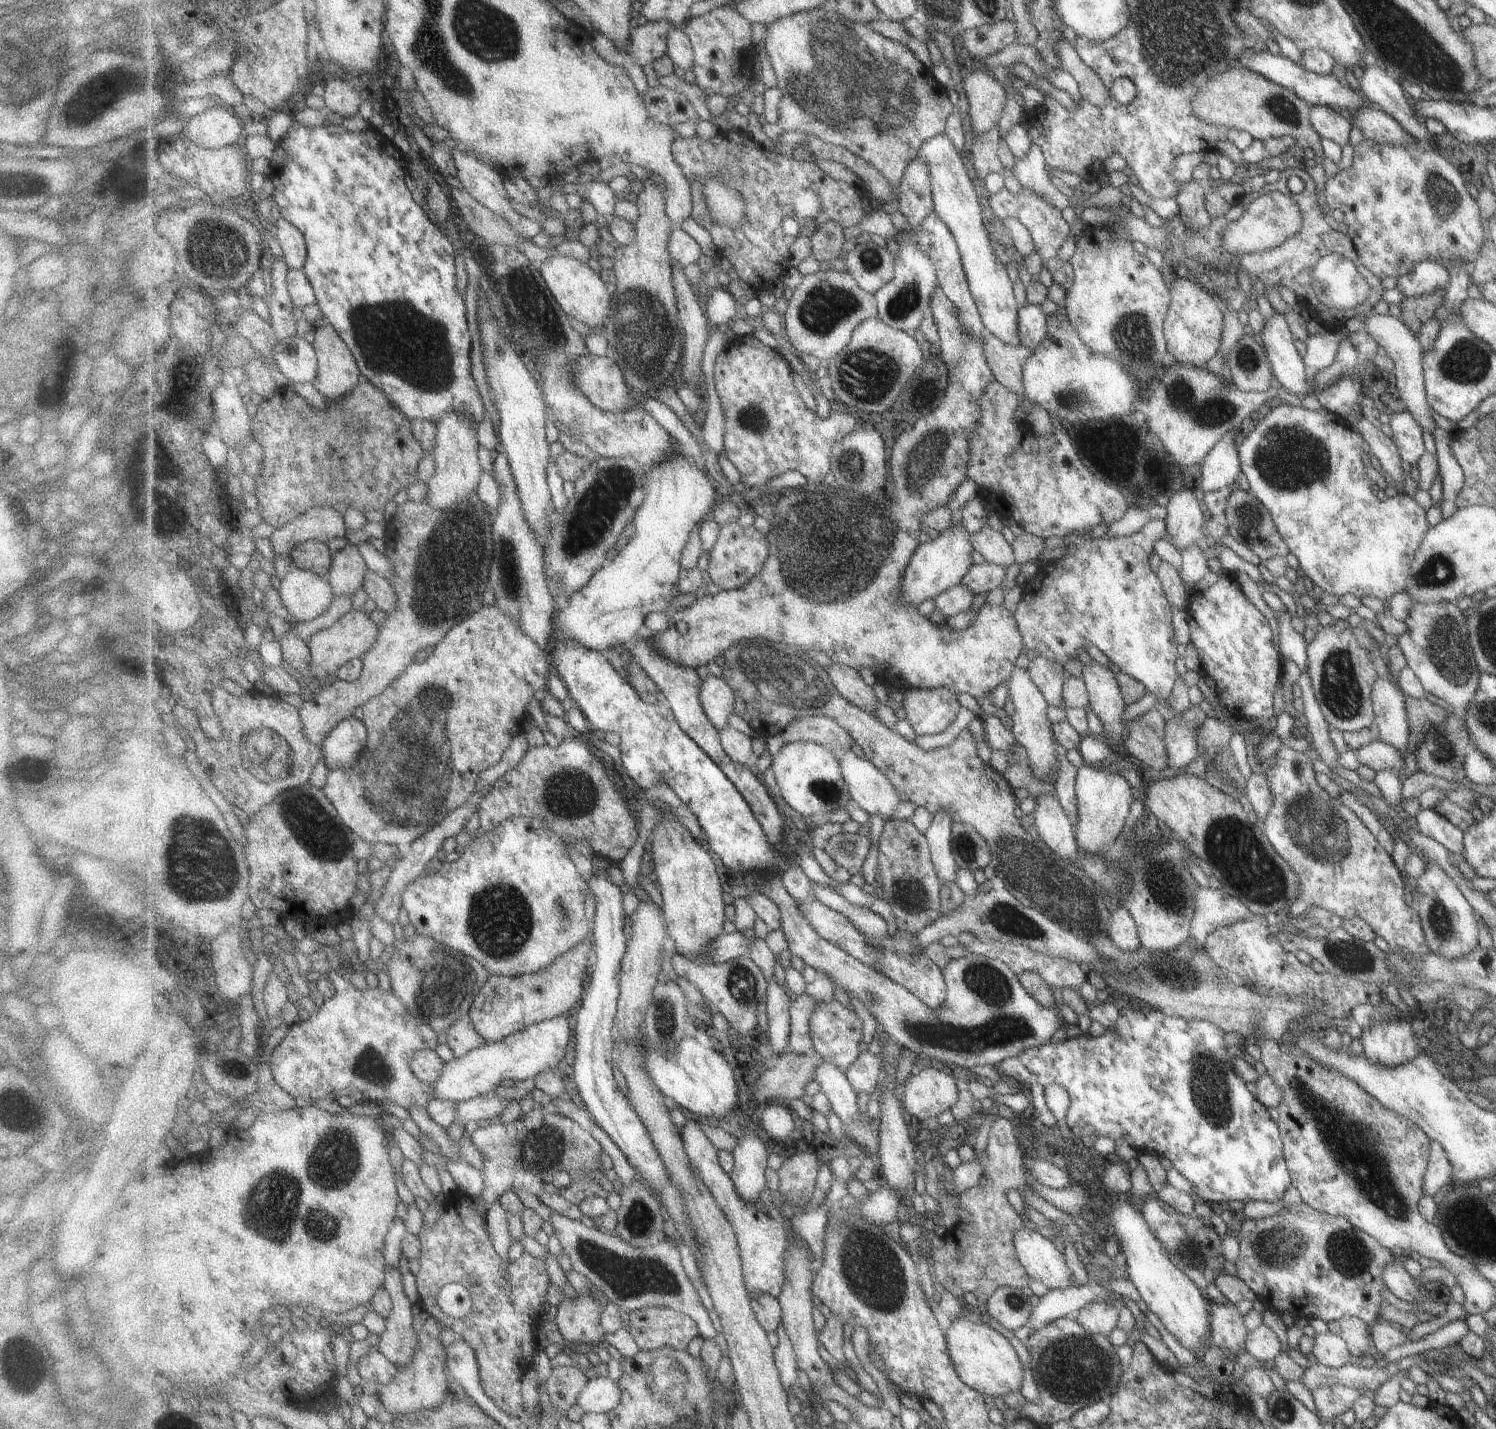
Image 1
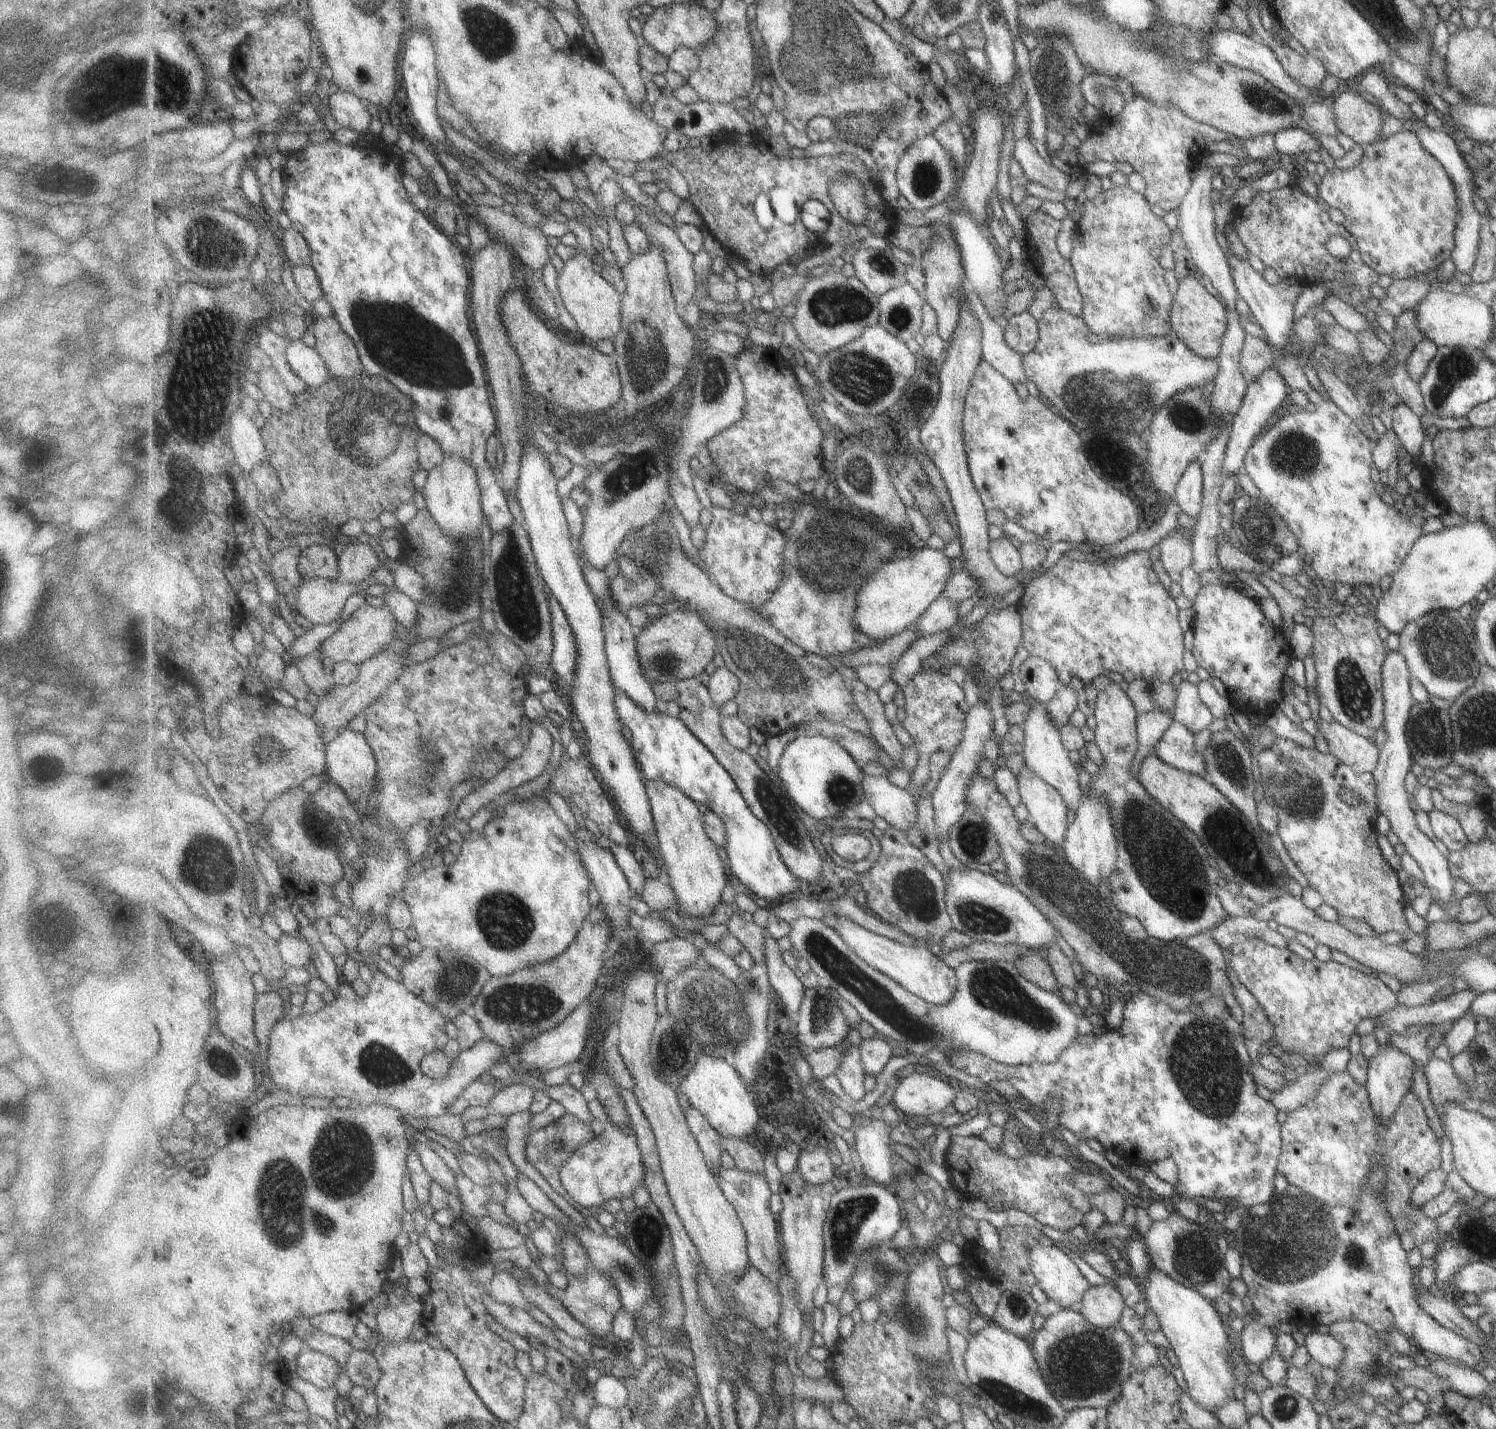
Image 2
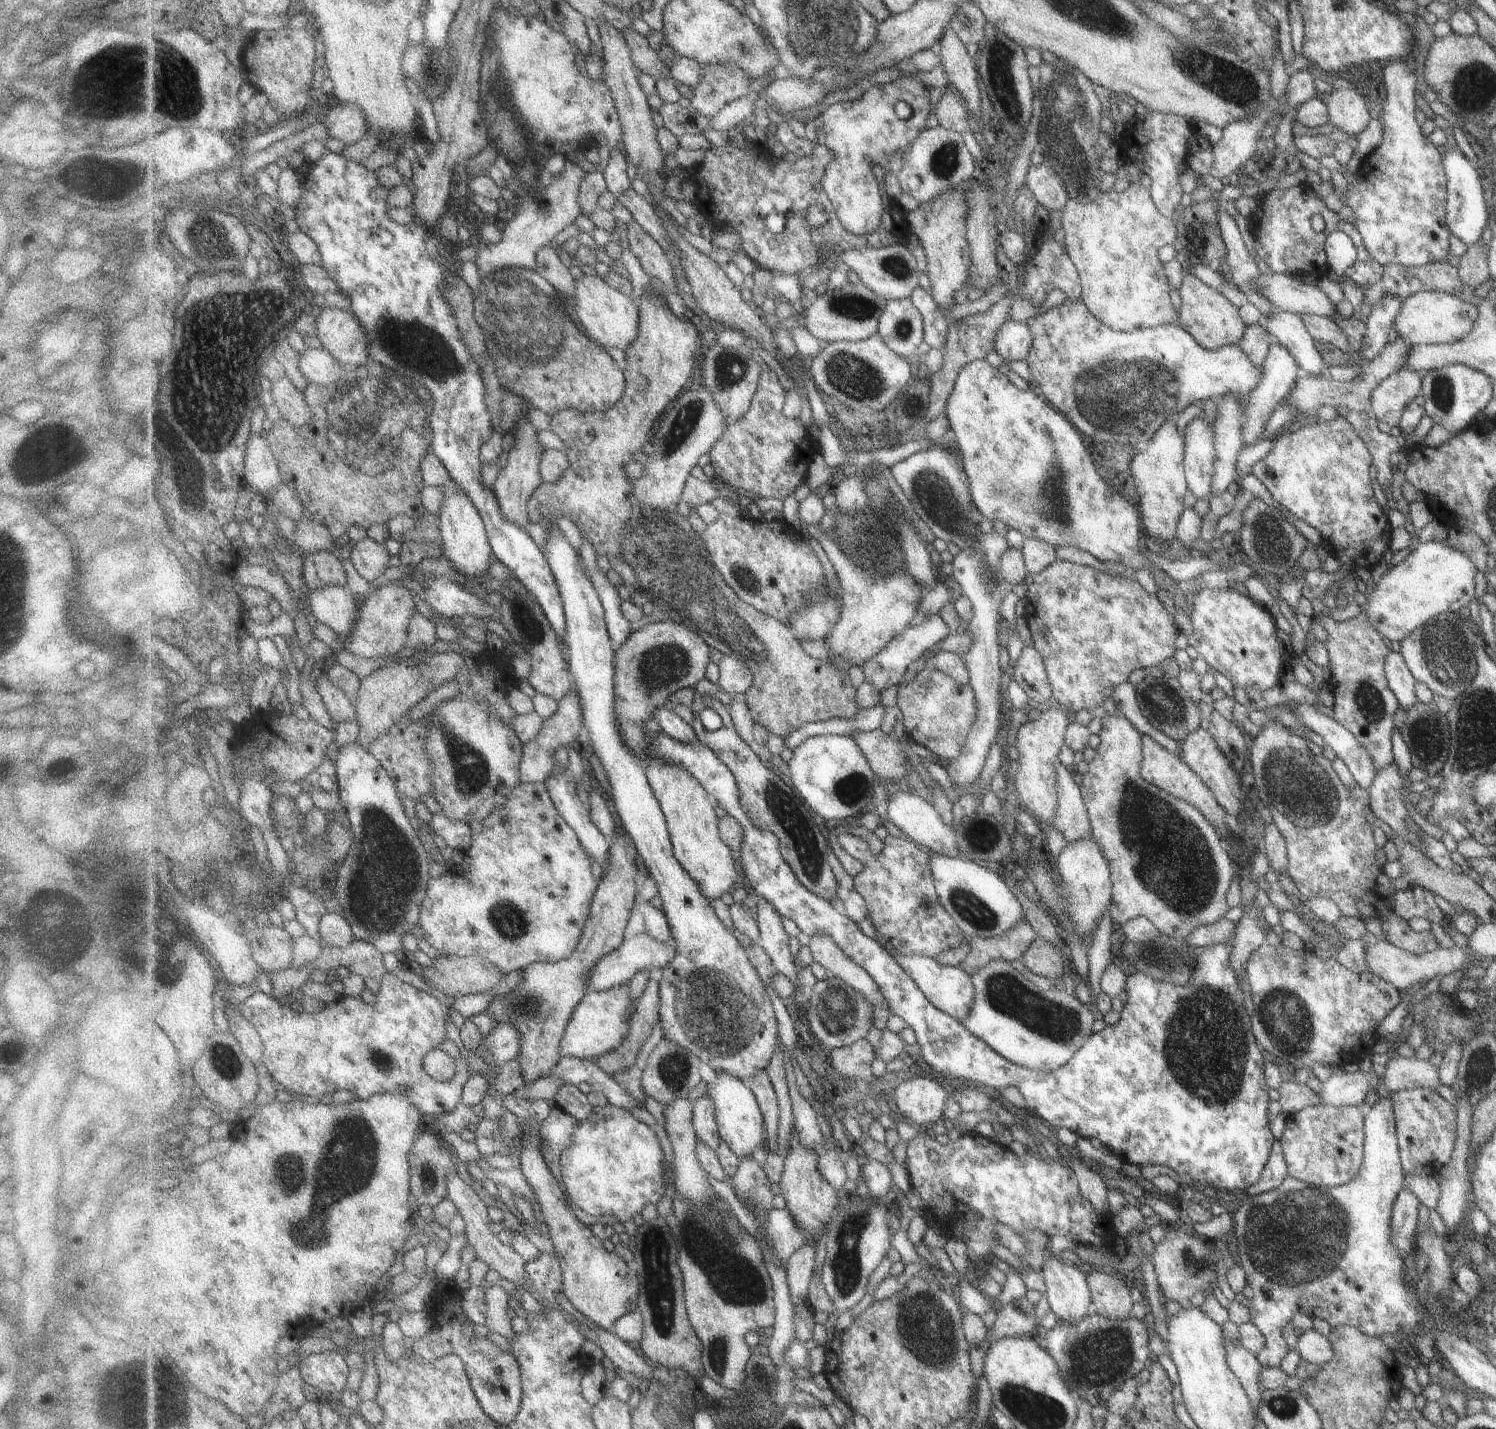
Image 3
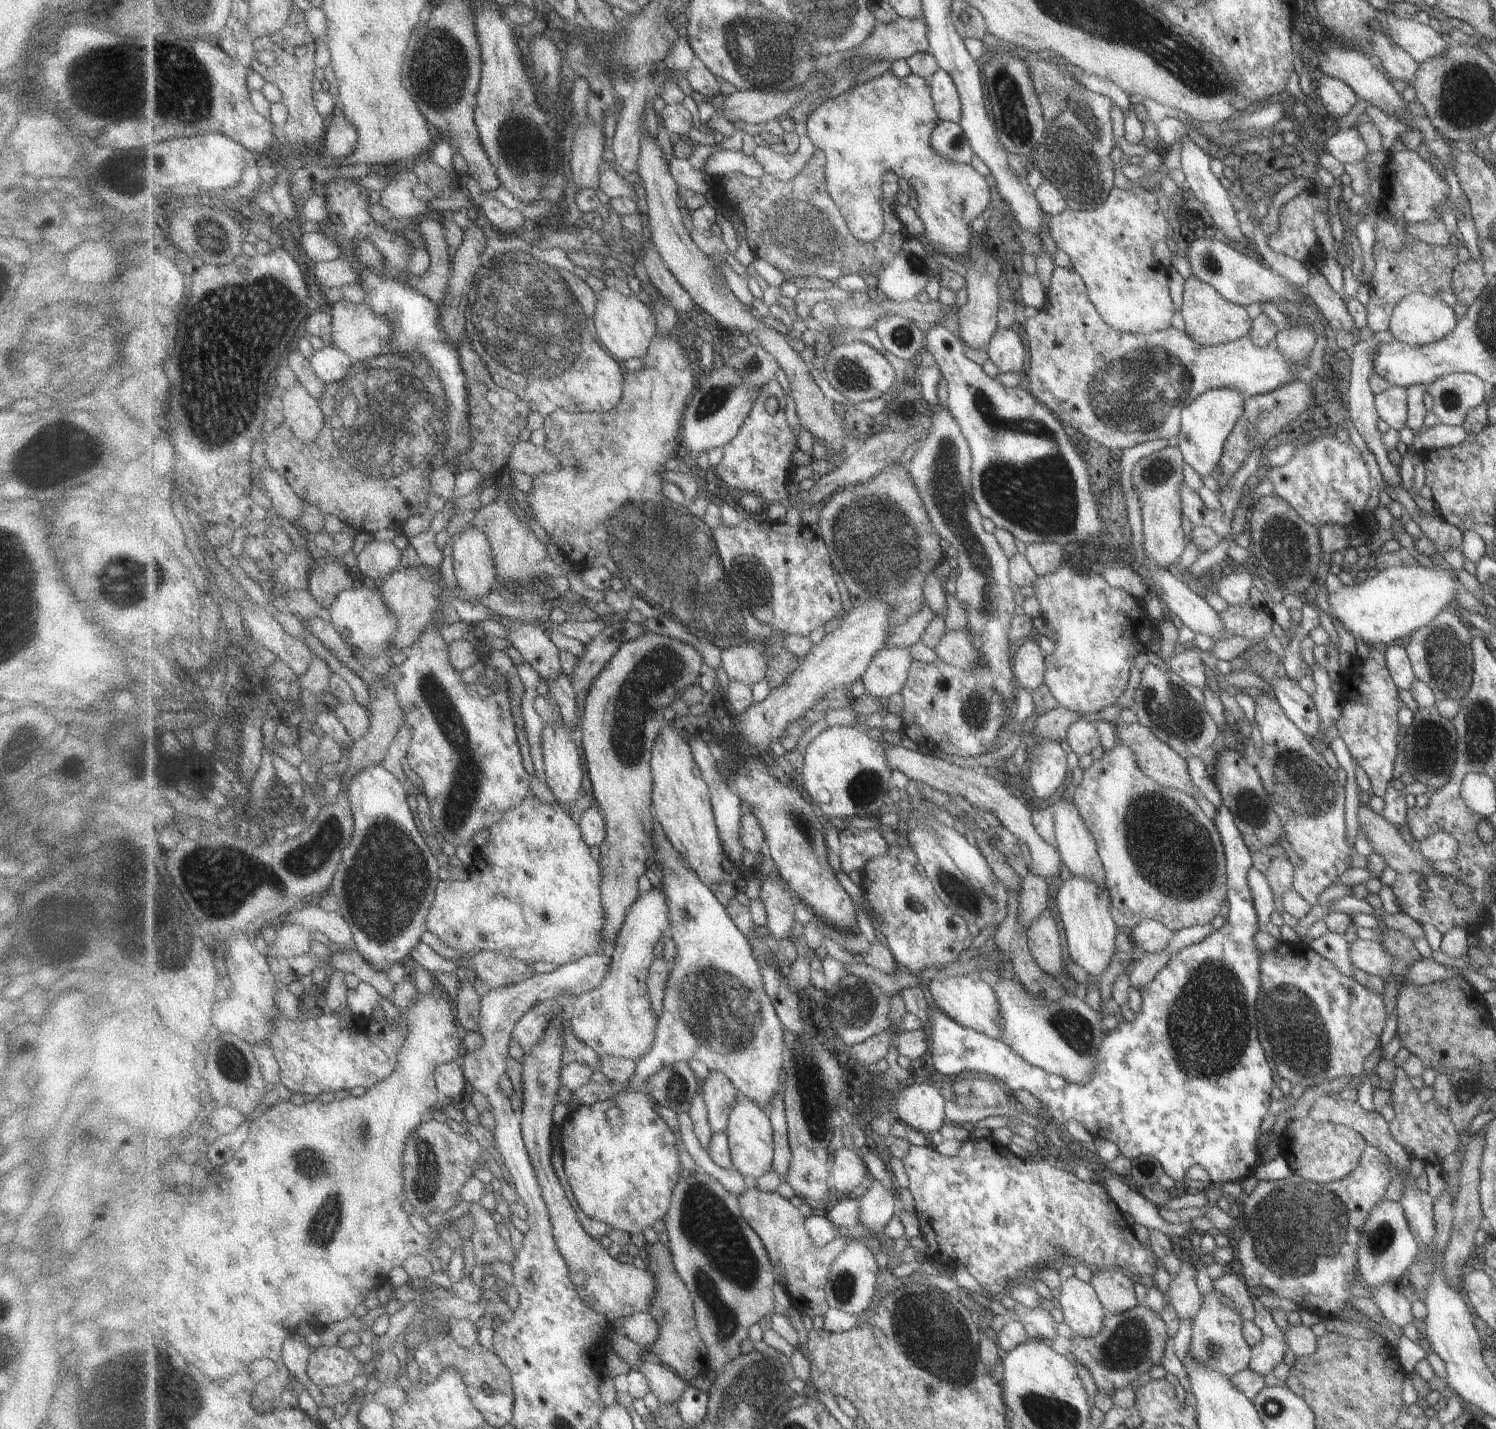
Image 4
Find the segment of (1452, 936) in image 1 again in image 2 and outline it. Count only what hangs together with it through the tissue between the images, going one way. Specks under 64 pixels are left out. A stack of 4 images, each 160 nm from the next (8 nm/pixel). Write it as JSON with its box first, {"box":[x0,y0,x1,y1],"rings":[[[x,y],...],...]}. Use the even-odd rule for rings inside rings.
{"box":[1370,651,1458,921],"rings":[[[1386,651],[1380,668],[1380,691],[1382,696],[1383,722],[1381,728],[1385,731],[1387,739],[1379,744],[1376,765],[1370,772],[1374,784],[1374,803],[1379,814],[1383,814],[1390,824],[1390,831],[1395,833],[1397,841],[1405,847],[1405,852],[1415,860],[1423,874],[1424,894],[1431,896],[1432,902],[1441,902],[1440,907],[1448,919],[1444,921],[1457,921],[1458,902],[1451,898],[1454,878],[1449,875],[1446,865],[1447,857],[1439,853],[1435,844],[1425,834],[1421,833],[1415,825],[1415,817],[1409,806],[1411,797],[1405,792],[1403,778],[1409,772],[1412,758],[1406,743],[1406,720],[1409,709],[1414,700],[1409,694],[1410,676],[1404,658],[1397,651]]]}

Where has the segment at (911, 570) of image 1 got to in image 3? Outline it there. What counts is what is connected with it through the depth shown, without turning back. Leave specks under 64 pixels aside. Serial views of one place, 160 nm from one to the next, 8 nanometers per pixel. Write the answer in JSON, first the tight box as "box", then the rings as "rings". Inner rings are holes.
{"box":[817,534,929,673],"rings":[[[818,534],[817,539],[832,563],[842,588],[842,616],[826,638],[830,648],[830,660],[827,661],[837,670],[846,673],[849,668],[862,667],[870,658],[881,653],[916,620],[922,596],[929,589],[923,587],[907,570],[895,571],[884,577],[870,575],[853,564],[829,534]]]}

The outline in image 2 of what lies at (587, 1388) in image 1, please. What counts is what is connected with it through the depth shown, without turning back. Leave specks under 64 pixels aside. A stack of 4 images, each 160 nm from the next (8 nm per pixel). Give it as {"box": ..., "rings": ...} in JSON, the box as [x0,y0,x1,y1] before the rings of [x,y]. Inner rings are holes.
{"box":[591,1373,630,1410],"rings":[[[605,1373],[592,1380],[591,1388],[596,1404],[615,1410],[623,1408],[629,1400],[630,1392],[621,1378]]]}

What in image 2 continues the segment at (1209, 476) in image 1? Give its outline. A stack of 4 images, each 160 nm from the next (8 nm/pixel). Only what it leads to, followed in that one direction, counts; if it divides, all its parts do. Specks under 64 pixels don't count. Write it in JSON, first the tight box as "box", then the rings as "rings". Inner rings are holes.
{"box":[1222,363,1290,476],"rings":[[[1275,363],[1269,365],[1254,381],[1248,383],[1242,403],[1231,421],[1224,460],[1222,461],[1223,476],[1235,475],[1235,473],[1241,471],[1242,460],[1248,446],[1258,437],[1261,428],[1264,428],[1263,424],[1272,419],[1272,415],[1277,415],[1277,411],[1281,408],[1279,404],[1283,402],[1283,399],[1288,396],[1290,391],[1283,377],[1279,375]]]}

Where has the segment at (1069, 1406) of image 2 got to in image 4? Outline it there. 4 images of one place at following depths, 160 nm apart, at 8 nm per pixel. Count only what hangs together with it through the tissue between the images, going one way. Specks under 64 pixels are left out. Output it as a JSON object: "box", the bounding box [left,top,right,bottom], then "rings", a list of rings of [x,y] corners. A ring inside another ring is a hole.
{"box":[1061,1302,1168,1394],"rings":[[[1139,1302],[1119,1314],[1108,1314],[1102,1329],[1094,1337],[1077,1337],[1061,1342],[1067,1354],[1074,1356],[1077,1367],[1083,1365],[1090,1372],[1097,1391],[1111,1394],[1129,1386],[1133,1380],[1146,1377],[1151,1366],[1159,1365],[1164,1346],[1168,1342],[1166,1324],[1161,1313],[1155,1313]]]}

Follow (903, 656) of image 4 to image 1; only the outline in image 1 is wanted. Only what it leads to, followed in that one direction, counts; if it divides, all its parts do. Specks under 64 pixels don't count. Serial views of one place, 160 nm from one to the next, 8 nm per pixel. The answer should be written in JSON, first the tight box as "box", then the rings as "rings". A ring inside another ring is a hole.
{"box":[934,582,975,621],"rings":[[[962,582],[934,598],[936,617],[942,621],[967,612],[973,606],[975,593],[962,585]]]}

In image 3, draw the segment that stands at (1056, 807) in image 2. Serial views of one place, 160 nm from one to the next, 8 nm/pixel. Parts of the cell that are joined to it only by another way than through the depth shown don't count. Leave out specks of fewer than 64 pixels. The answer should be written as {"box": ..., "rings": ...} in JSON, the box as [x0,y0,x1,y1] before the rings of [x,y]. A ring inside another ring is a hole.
{"box":[1012,706,1069,826],"rings":[[[1053,706],[1048,710],[1042,712],[1041,718],[1034,721],[1027,721],[1018,728],[1018,733],[1016,736],[1016,747],[1018,748],[1019,758],[1017,772],[1012,774],[1014,777],[1014,788],[1015,795],[1021,802],[1022,806],[1025,807],[1037,820],[1043,820],[1047,822],[1048,826],[1050,820],[1054,815],[1055,803],[1056,803],[1056,772],[1055,767],[1059,764],[1059,748],[1064,744],[1062,741],[1063,731],[1065,727],[1069,724],[1067,721],[1067,714],[1065,713],[1064,707]]]}

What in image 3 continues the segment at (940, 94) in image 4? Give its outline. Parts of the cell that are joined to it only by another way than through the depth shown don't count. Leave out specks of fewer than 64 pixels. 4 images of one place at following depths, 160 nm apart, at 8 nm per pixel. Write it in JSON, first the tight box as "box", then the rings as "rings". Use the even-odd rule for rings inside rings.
{"box":[934,85,969,134],"rings":[[[946,85],[943,88],[944,93],[934,108],[938,124],[959,134],[969,131],[969,116],[965,102],[959,100],[959,96],[949,91]]]}

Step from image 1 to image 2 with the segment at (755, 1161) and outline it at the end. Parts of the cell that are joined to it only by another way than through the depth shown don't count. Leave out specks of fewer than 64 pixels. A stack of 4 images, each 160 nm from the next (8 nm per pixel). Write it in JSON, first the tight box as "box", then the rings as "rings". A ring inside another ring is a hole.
{"box":[718,1166,785,1286],"rings":[[[736,1166],[727,1170],[722,1167],[718,1170],[719,1184],[729,1202],[738,1211],[742,1225],[746,1227],[748,1236],[748,1254],[750,1255],[750,1265],[757,1267],[767,1278],[770,1278],[777,1286],[785,1276],[785,1260],[783,1258],[783,1245],[780,1236],[780,1225],[777,1215],[769,1208],[769,1198],[773,1192],[767,1179],[763,1175],[742,1171]]]}

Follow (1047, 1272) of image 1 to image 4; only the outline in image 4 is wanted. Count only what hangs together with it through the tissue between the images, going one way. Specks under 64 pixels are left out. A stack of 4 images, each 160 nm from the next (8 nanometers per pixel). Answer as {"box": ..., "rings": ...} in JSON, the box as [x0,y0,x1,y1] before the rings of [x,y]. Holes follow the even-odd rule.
{"box":[1053,1276,1109,1337],"rings":[[[1075,1276],[1060,1281],[1059,1292],[1053,1299],[1054,1306],[1061,1311],[1063,1321],[1077,1337],[1094,1337],[1109,1314],[1098,1301],[1090,1283]]]}

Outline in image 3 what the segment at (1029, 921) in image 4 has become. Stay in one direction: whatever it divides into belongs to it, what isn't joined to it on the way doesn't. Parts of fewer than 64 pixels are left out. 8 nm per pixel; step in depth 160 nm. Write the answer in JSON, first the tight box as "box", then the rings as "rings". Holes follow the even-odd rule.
{"box":[959,919,1038,975],"rings":[[[1023,919],[1001,936],[970,938],[970,952],[966,954],[959,966],[970,975],[974,975],[993,959],[1003,959],[1007,962],[1017,960],[1022,958],[1037,937],[1038,934],[1031,923]]]}

